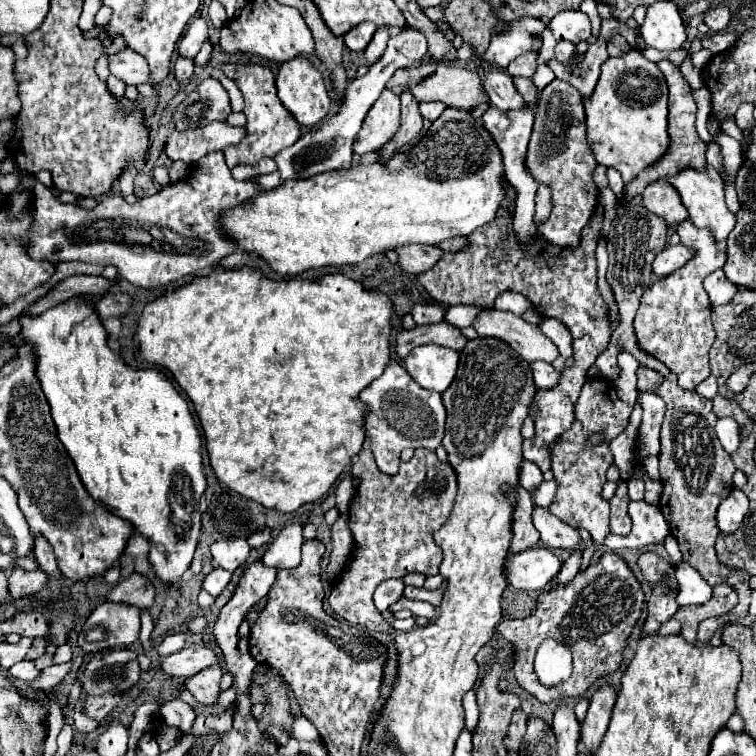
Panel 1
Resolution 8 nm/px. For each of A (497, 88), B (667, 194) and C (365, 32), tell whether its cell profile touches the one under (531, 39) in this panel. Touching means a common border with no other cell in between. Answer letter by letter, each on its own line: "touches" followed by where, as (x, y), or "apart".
A: touches (498, 69)
B: apart
C: apart

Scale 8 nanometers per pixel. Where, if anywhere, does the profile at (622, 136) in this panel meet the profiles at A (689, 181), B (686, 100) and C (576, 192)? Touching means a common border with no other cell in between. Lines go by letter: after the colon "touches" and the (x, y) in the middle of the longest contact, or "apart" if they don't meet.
A: apart
B: touches (668, 125)
C: touches (586, 133)

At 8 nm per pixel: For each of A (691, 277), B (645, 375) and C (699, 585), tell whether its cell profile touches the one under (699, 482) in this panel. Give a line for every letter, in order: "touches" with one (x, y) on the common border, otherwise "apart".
A: touches (679, 384)
B: touches (660, 385)
C: touches (698, 572)

